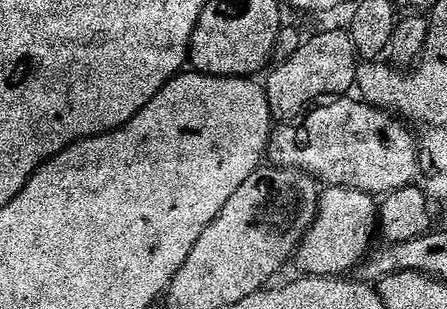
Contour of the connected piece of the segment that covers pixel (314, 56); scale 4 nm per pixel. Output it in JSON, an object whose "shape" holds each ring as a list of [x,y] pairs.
{"shape":[[[347,31],[320,32],[309,40],[307,37],[301,43],[298,54],[294,54],[294,58],[279,61],[267,73],[269,76],[268,80],[266,79],[266,91],[273,121],[299,121],[317,102],[340,98],[351,93],[348,91],[351,88],[353,91],[356,84],[357,67],[356,47]]]}

